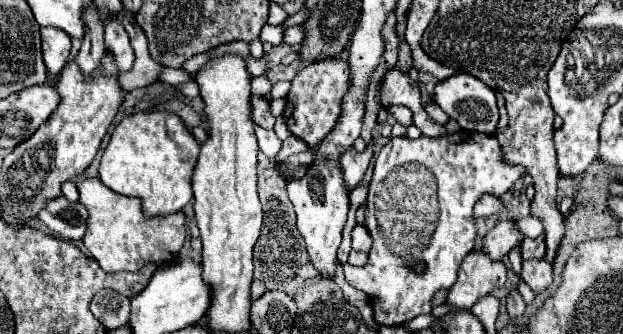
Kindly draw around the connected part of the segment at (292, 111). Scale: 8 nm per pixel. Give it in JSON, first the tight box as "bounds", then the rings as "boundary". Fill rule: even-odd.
{"bounds":[284,59,348,145],"boundary":[[[322,59],[306,69],[302,69],[294,81],[292,89],[286,97],[284,119],[288,129],[304,139],[308,145],[314,145],[332,131],[336,119],[340,117],[340,99],[344,99],[344,91],[348,91],[348,63],[342,59]]]}

